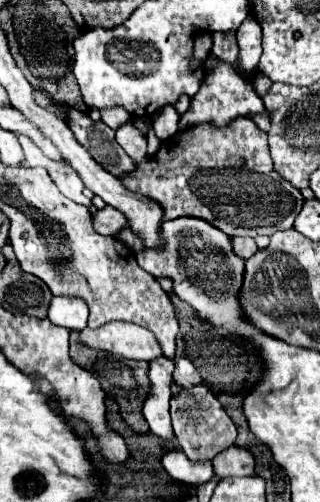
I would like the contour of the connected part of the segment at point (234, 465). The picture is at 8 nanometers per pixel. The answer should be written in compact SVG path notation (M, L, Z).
M230 446L222 450L214 460L214 472L220 478L228 476L252 476L254 474L254 454L240 446Z

